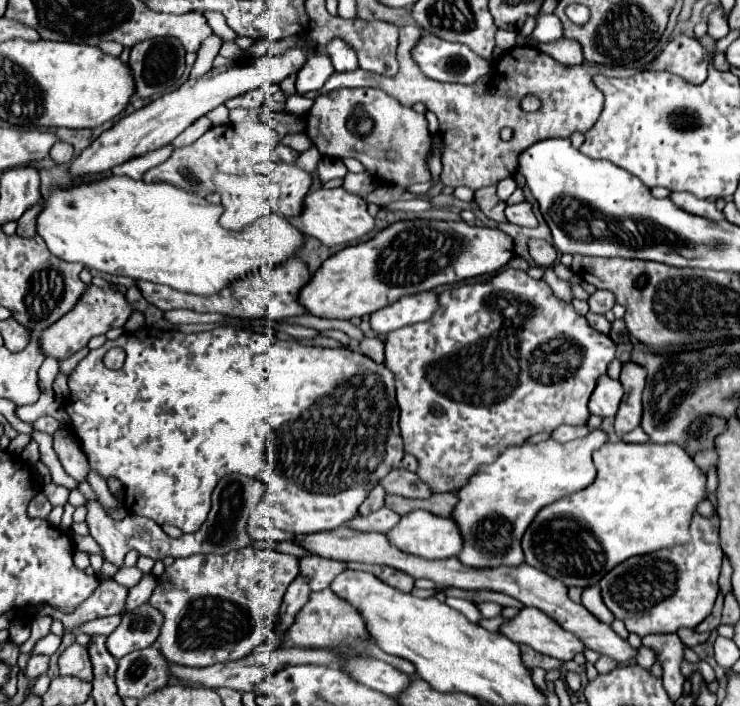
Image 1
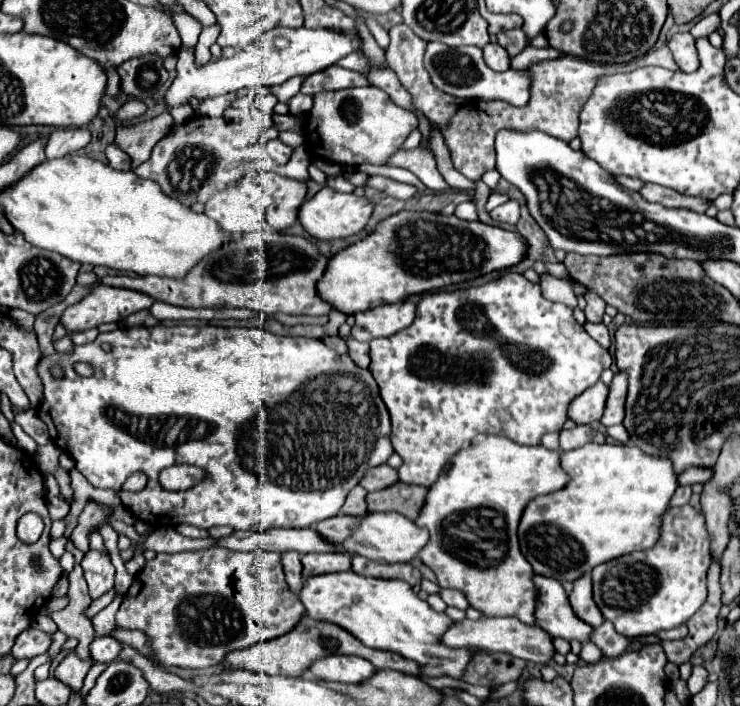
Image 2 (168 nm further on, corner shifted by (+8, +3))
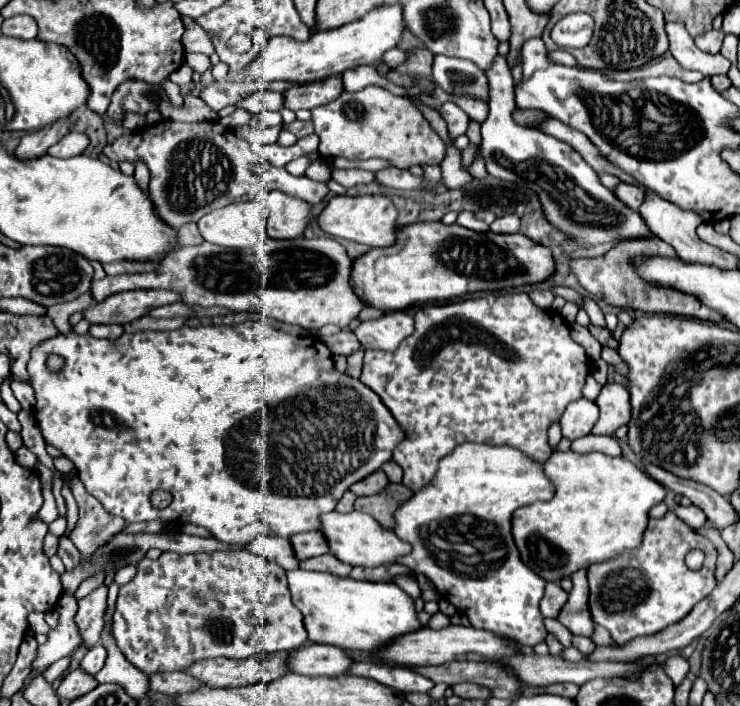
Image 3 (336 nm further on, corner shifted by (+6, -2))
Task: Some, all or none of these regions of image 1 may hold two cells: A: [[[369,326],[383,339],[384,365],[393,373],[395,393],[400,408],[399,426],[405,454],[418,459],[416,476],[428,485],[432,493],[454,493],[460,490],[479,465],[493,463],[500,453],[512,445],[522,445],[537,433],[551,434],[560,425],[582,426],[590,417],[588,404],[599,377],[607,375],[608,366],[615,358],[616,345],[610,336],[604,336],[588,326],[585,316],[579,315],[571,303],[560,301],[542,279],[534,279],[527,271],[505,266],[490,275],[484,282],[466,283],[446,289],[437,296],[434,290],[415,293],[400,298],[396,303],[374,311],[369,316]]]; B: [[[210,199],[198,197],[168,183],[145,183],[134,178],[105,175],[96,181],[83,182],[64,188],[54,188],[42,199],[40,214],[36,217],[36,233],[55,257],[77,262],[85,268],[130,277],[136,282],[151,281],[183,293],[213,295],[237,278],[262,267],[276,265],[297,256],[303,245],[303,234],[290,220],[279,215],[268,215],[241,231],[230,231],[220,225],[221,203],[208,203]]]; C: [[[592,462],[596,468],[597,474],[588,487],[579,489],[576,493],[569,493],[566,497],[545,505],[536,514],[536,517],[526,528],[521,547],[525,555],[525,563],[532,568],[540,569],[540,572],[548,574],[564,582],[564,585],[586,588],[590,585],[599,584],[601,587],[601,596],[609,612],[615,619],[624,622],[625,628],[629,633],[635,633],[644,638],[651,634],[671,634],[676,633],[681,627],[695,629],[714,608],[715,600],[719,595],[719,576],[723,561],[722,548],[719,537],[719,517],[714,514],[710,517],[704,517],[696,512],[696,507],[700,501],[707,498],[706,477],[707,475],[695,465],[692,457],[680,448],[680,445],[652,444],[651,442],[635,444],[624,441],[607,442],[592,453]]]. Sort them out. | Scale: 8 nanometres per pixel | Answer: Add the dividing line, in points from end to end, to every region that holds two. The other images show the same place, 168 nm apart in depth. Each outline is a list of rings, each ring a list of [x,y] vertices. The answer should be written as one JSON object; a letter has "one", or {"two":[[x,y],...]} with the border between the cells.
{"A":{"two":[[438,296],[436,308],[426,320],[397,328],[381,338]]},"B":"one","C":{"two":[[695,511],[688,522],[688,536],[679,544],[630,556],[611,568],[599,583]]}}

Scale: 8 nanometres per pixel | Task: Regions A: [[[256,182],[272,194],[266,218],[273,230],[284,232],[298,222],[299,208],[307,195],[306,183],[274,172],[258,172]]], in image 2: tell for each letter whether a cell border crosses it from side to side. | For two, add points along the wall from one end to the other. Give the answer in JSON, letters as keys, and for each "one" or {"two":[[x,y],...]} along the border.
{"A":"one"}

